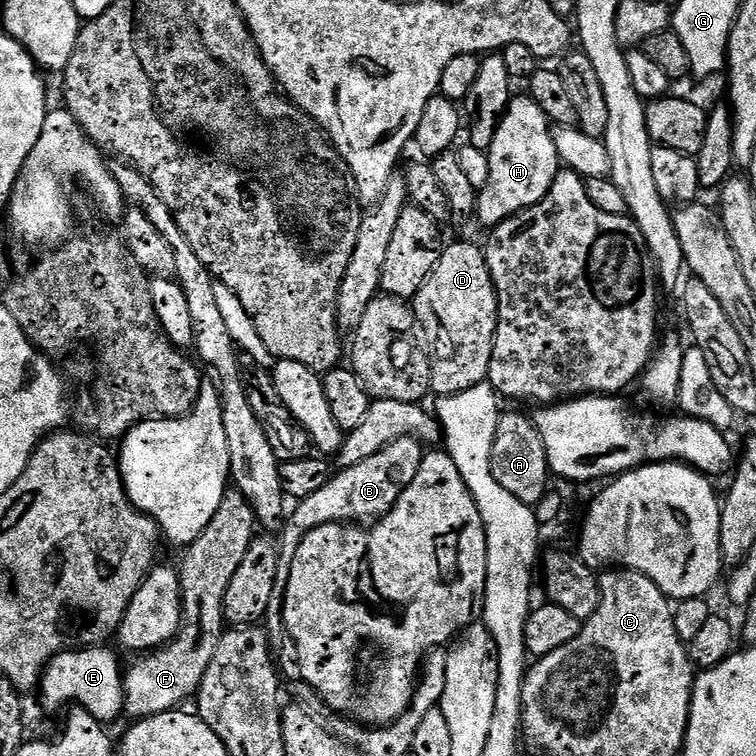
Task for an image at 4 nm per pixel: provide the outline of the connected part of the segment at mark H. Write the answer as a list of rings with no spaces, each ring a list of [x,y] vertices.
[[[517,95],[508,103],[508,109],[504,111],[504,117],[500,119],[498,130],[494,134],[494,142],[488,148],[488,165],[490,166],[490,178],[486,186],[479,189],[476,197],[475,219],[480,219],[485,224],[485,229],[491,230],[506,218],[518,214],[523,208],[532,208],[550,190],[554,178],[562,170],[560,155],[554,146],[554,138],[550,131],[548,115],[534,103],[531,95]]]

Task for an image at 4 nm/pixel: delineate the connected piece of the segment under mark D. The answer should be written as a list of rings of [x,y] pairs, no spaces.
[[[452,244],[441,251],[432,273],[422,282],[418,294],[411,301],[410,307],[416,313],[416,323],[428,335],[432,343],[430,359],[432,362],[432,392],[437,397],[457,395],[470,390],[479,383],[487,381],[490,370],[490,358],[494,350],[494,338],[498,326],[498,298],[490,270],[486,266],[484,249],[476,244]]]

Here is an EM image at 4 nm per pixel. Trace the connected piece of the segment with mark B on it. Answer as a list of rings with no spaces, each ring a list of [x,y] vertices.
[[[414,436],[398,438],[382,450],[378,450],[378,454],[366,458],[366,462],[358,462],[358,466],[340,468],[333,475],[332,480],[326,482],[326,486],[322,486],[322,490],[317,490],[315,494],[310,494],[310,498],[299,501],[293,512],[291,509],[278,536],[280,565],[278,574],[274,574],[274,595],[270,598],[266,617],[266,631],[269,637],[276,638],[276,636],[283,637],[285,635],[282,615],[284,595],[286,586],[290,582],[290,566],[294,562],[294,554],[298,550],[302,538],[306,538],[306,534],[310,534],[310,530],[323,524],[379,520],[395,506],[402,490],[406,490],[406,486],[410,486],[410,482],[414,482],[414,474],[418,474],[418,466],[422,466],[425,451],[425,445],[421,444]]]

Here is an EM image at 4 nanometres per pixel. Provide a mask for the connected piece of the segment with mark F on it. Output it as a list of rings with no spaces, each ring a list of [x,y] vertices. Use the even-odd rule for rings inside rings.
[[[228,490],[224,501],[218,507],[210,524],[202,530],[196,541],[186,548],[183,553],[184,565],[179,565],[178,571],[181,584],[181,626],[177,636],[163,647],[141,655],[132,665],[127,665],[123,673],[124,684],[124,712],[132,715],[133,721],[145,720],[148,716],[157,716],[163,712],[179,709],[183,700],[188,700],[200,691],[200,683],[206,674],[206,666],[214,658],[214,650],[218,650],[218,642],[226,631],[224,618],[224,599],[226,586],[230,586],[230,578],[242,566],[242,558],[246,558],[246,550],[250,550],[253,540],[258,535],[258,523],[255,512],[248,504],[246,497],[237,490]]]

